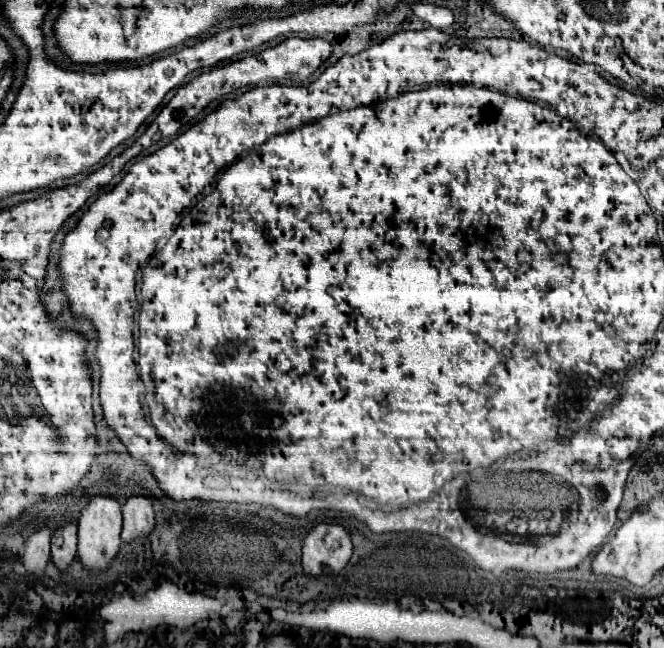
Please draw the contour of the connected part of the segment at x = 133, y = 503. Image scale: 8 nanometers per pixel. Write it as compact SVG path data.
M142 494L126 498L122 514L124 514L124 530L122 530L124 542L132 542L154 530L154 506L150 498Z

